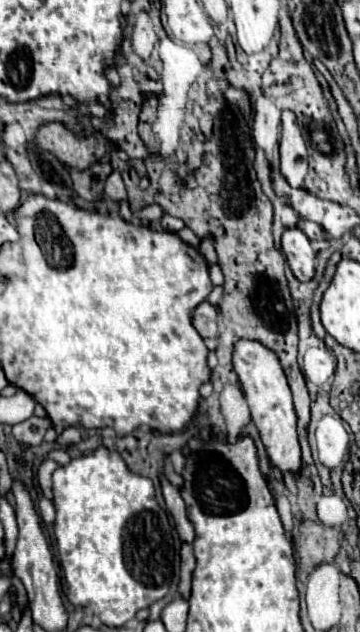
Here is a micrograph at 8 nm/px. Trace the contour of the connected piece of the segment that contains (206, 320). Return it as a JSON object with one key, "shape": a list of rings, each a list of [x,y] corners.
{"shape":[[[202,302],[194,314],[192,314],[192,322],[194,322],[194,328],[198,330],[198,334],[202,338],[208,338],[208,336],[216,336],[216,318],[218,318],[218,308],[208,304],[208,302]]]}

